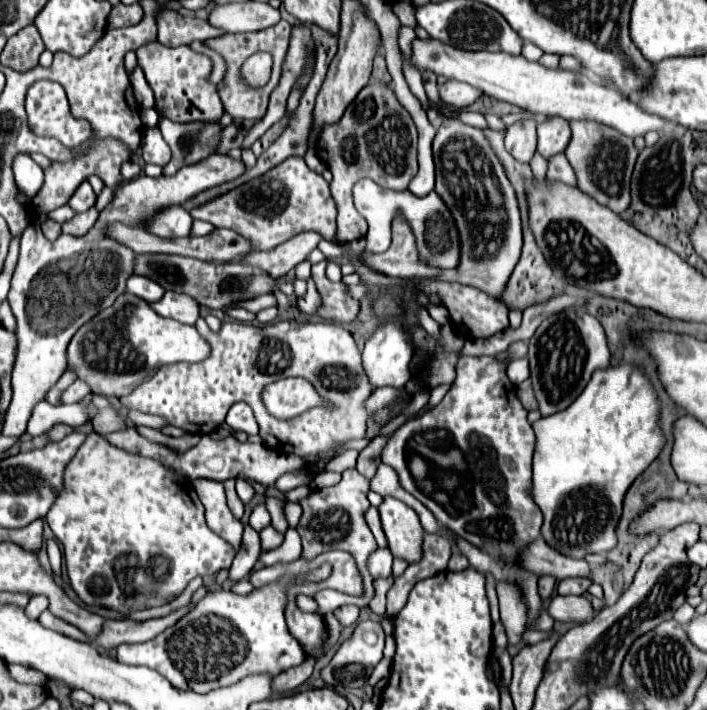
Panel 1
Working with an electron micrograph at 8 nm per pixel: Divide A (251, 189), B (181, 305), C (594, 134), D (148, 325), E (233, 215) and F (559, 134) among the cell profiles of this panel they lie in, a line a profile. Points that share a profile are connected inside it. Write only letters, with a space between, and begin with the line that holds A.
A E
B
C
D
F

